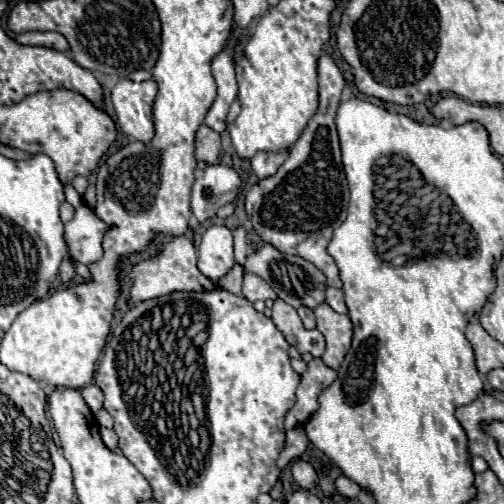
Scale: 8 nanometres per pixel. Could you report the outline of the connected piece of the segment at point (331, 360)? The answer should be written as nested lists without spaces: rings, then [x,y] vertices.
[[[322,303],[314,309],[316,315],[316,329],[326,339],[326,351],[322,355],[322,361],[332,367],[340,369],[354,335],[354,325],[348,315],[336,313],[328,303]]]

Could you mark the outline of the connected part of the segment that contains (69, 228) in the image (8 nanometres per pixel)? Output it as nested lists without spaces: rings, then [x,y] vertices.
[[[80,205],[72,221],[66,223],[66,247],[72,259],[88,265],[102,257],[102,235],[106,223],[102,223],[88,205]]]

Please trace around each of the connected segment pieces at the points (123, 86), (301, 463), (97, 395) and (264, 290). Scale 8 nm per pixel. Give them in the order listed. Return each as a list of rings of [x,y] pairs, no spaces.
[[[120,79],[112,89],[112,105],[116,111],[116,121],[124,135],[148,143],[154,137],[152,121],[152,103],[156,97],[158,85],[150,81],[134,83]]]
[[[296,459],[296,461],[290,463],[290,469],[292,469],[292,475],[294,475],[294,481],[302,489],[314,489],[318,485],[318,473],[308,461]]]
[[[88,385],[88,387],[84,387],[80,393],[82,393],[84,401],[88,403],[88,407],[90,407],[90,411],[92,411],[94,415],[104,407],[104,393],[100,391],[98,385]]]
[[[244,273],[244,283],[242,283],[242,295],[248,299],[248,301],[266,301],[266,299],[276,299],[276,293],[272,291],[272,287],[260,279],[258,275],[254,273]]]

